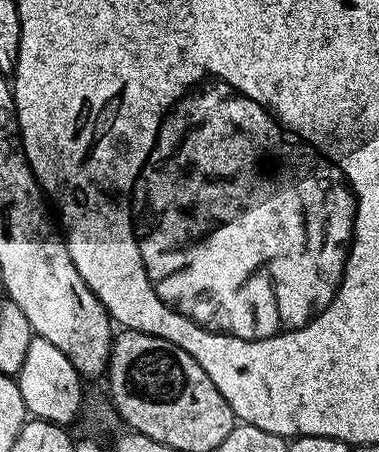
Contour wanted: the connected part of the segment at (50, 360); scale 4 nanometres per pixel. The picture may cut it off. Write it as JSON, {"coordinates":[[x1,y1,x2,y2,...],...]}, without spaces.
{"coordinates":[[33,335,30,347,26,349,26,360,22,362,18,383,22,390,22,402,26,402,29,413,35,419,68,426,78,414,82,377,72,365,72,360,66,358,58,346,46,342,46,338]]}

